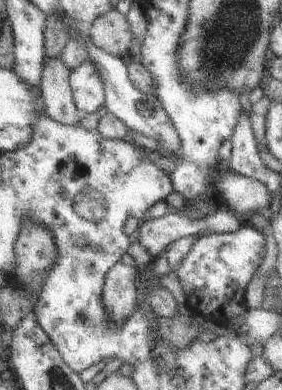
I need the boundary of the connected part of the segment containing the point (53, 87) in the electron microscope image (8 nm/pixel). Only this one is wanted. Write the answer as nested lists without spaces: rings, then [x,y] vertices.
[[[62,56],[43,60],[41,70],[41,99],[44,111],[49,118],[62,125],[77,126],[83,118],[71,94],[69,75],[71,70],[65,66]]]

